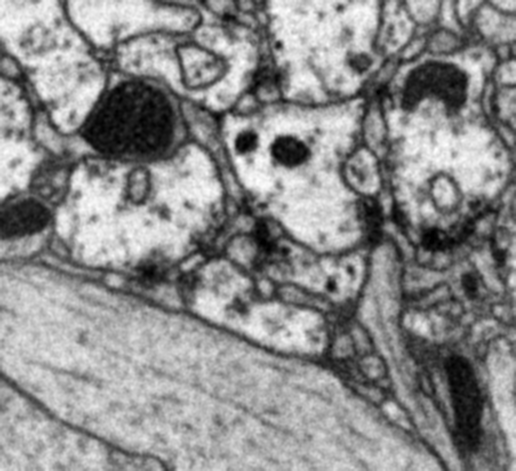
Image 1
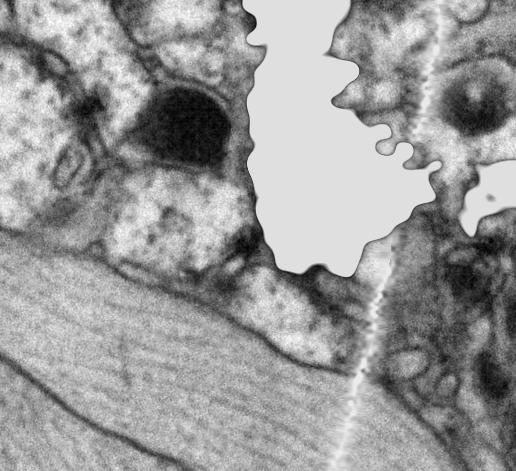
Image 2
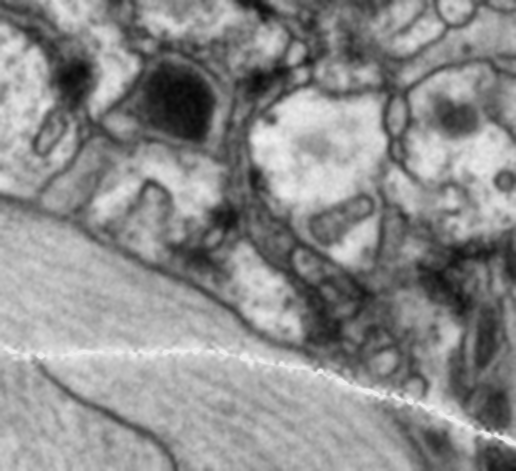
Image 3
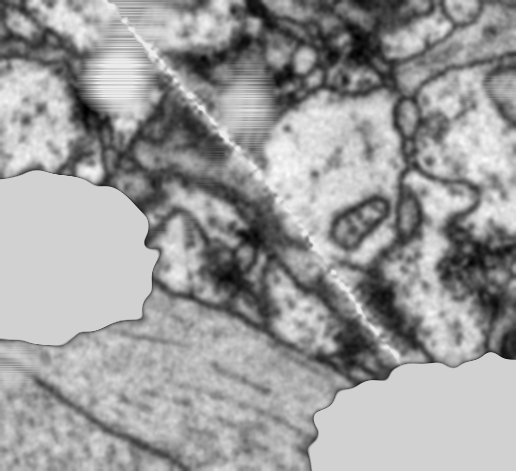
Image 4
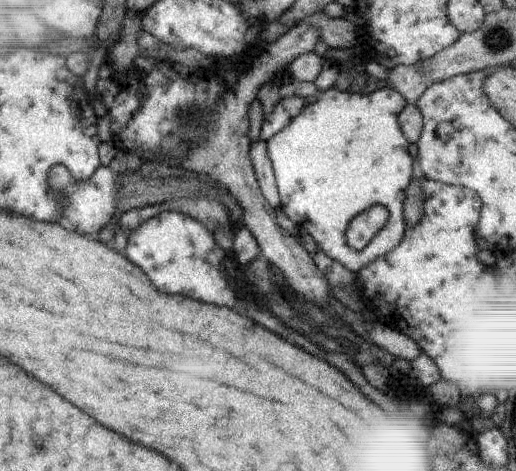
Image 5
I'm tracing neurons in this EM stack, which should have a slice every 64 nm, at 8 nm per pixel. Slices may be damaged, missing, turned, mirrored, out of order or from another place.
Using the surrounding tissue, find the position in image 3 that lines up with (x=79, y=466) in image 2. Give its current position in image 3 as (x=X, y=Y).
(x=57, y=435)

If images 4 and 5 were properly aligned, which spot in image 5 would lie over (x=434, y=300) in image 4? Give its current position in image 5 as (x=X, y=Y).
(x=439, y=306)

